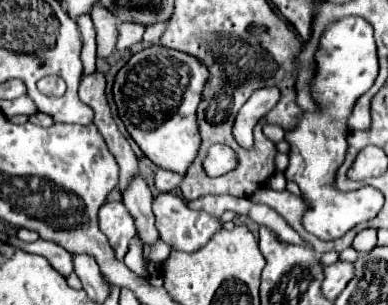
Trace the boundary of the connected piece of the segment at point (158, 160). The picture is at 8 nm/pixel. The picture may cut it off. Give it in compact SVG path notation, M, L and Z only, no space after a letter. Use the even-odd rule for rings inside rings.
M153 45L135 53L117 73L113 97L119 109L119 117L141 151L157 167L185 175L197 157L201 139L195 111L205 83L207 67L203 67L199 59L161 45Z

